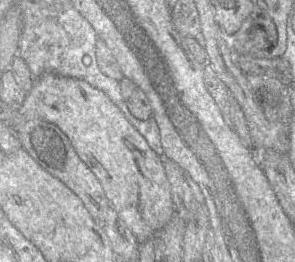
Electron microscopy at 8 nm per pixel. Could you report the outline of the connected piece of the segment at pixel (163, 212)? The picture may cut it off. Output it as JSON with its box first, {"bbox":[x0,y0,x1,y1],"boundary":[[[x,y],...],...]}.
{"bbox":[18,73,175,244],"boundary":[[[46,73],[35,79],[18,109],[22,119],[40,119],[56,125],[68,138],[78,157],[93,172],[120,219],[130,229],[139,244],[162,229],[175,213],[170,185],[163,167],[163,155],[158,156],[144,137],[130,124],[122,111],[102,91],[86,81]]]}

